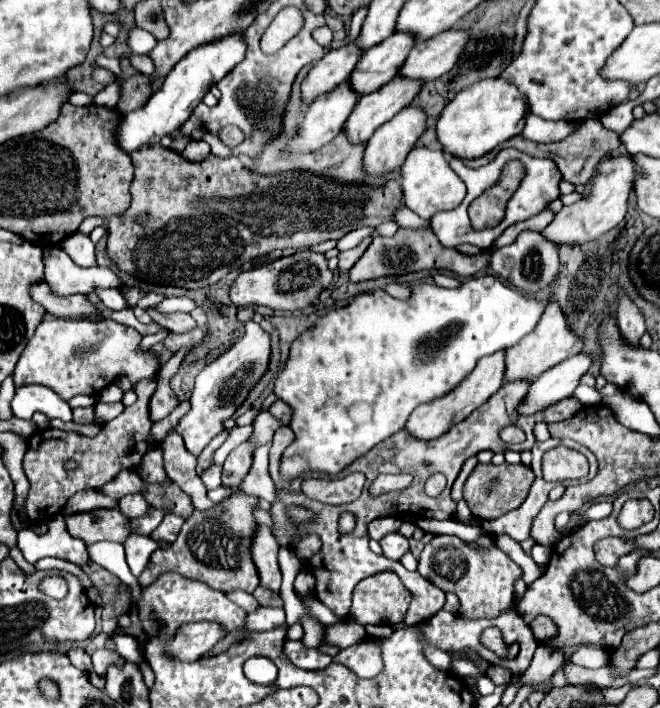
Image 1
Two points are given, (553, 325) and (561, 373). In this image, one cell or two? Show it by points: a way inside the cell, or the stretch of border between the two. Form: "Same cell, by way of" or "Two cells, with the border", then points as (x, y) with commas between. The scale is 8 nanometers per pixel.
Two cells, with the border (532, 381), (537, 380), (546, 370), (553, 368), (556, 364), (560, 364), (560, 362), (567, 360), (570, 356), (583, 351)

